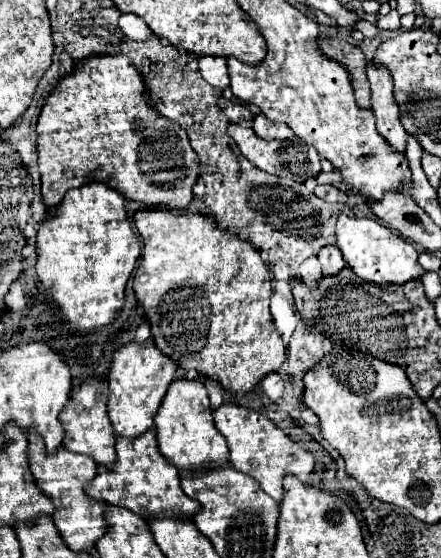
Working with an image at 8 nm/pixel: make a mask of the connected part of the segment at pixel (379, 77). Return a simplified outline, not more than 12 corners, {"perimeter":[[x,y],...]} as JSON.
{"perimeter":[[368,61],[378,133],[394,151],[406,151],[390,71]]}

